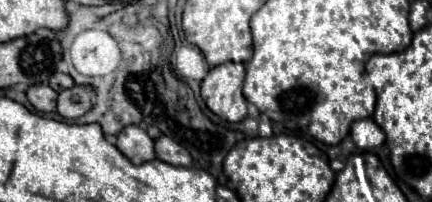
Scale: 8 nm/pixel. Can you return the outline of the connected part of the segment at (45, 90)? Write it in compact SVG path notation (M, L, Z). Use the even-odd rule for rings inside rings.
M31 85L27 89L27 99L37 111L45 111L45 113L55 111L57 97L59 97L59 93L53 91L49 85Z

